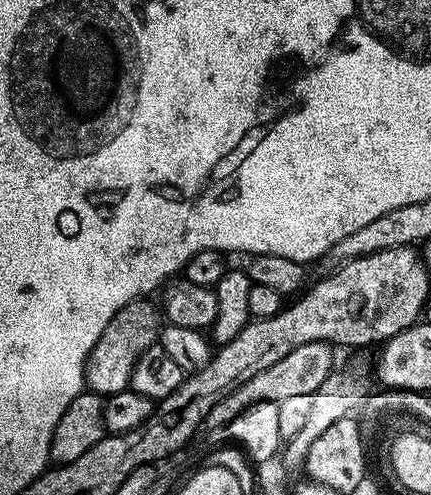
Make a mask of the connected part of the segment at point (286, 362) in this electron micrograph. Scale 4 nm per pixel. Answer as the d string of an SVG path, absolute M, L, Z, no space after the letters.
M329 342L304 344L304 348L296 348L296 352L288 352L284 360L272 364L272 368L264 368L264 372L252 376L252 380L240 383L231 394L224 396L224 400L215 404L210 410L209 425L229 427L235 416L257 402L278 403L288 396L314 394L316 388L320 388L320 384L324 384L324 380L335 369L334 353L336 353L335 347Z

